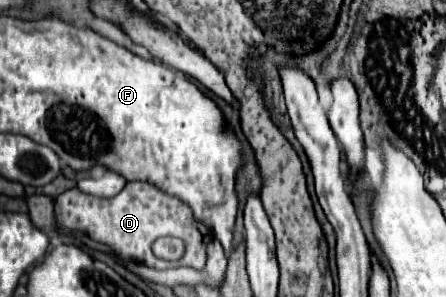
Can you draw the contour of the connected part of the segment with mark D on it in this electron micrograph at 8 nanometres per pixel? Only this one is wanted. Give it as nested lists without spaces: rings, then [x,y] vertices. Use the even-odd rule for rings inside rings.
[[[144,181],[126,183],[126,187],[116,197],[110,197],[110,199],[98,199],[74,187],[58,195],[54,203],[54,213],[56,213],[56,221],[62,233],[82,231],[90,239],[110,245],[124,259],[132,259],[136,263],[144,263],[154,269],[170,269],[170,267],[188,265],[200,271],[206,265],[206,243],[210,239],[210,231],[194,221],[192,211],[180,199],[158,191],[150,183],[144,183]],[[166,235],[180,237],[184,241],[186,251],[182,259],[164,261],[164,259],[154,257],[150,245],[158,237],[166,237]]]

